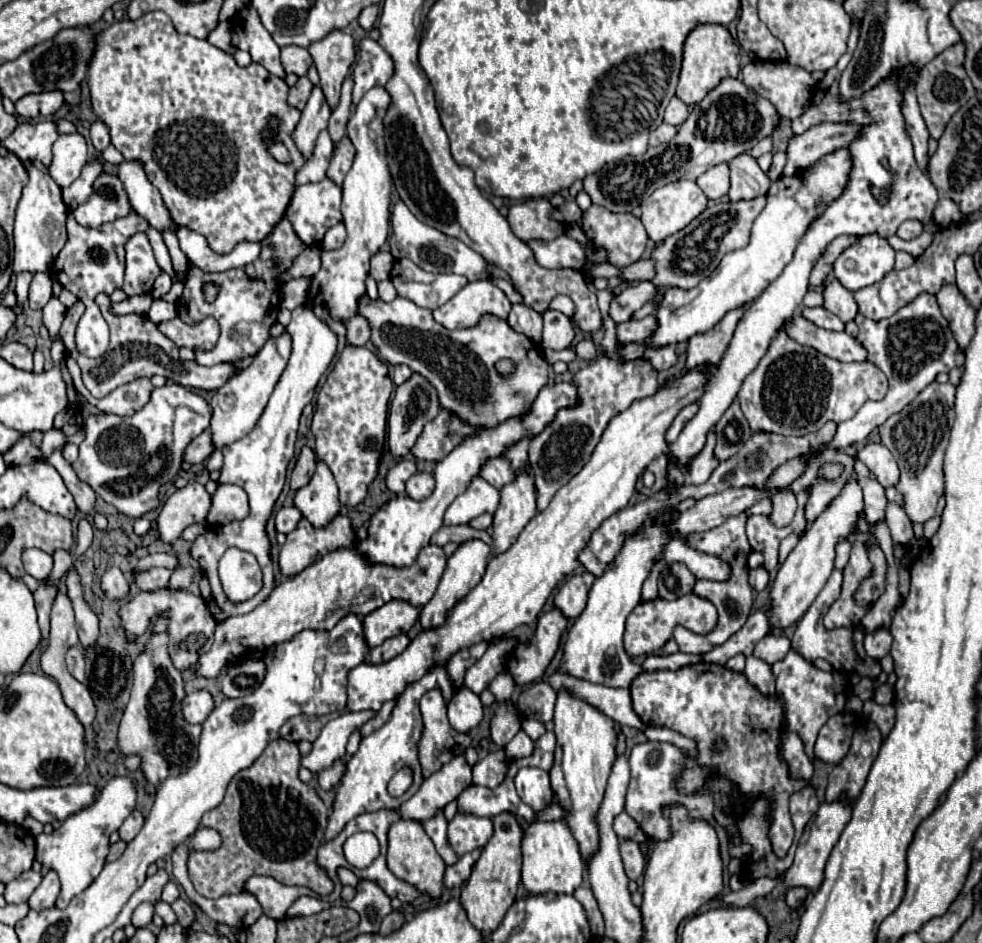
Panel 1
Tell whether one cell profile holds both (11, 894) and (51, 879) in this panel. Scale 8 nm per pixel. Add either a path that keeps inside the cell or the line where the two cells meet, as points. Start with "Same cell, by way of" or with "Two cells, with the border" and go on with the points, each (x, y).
Two cells, with the border (27, 902), (28, 899), (30, 899), (30, 897), (32, 896), (32, 893), (34, 893), (34, 891), (40, 886), (43, 877)

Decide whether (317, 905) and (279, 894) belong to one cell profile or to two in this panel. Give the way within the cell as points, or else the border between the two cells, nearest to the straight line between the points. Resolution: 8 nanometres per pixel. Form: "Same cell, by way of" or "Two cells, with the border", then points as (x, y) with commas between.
Two cells, with the border (286, 917), (288, 909), (292, 906), (292, 903), (296, 901), (296, 899), (299, 899), (301, 896), (313, 897), (314, 895)

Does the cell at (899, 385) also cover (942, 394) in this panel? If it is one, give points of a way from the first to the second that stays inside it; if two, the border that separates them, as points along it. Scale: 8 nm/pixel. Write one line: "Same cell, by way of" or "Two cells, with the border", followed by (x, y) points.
Two cells, with the border (876, 431), (892, 415), (900, 413), (900, 411), (904, 410), (904, 407), (912, 405), (913, 400), (923, 390), (928, 389), (930, 383), (935, 382)

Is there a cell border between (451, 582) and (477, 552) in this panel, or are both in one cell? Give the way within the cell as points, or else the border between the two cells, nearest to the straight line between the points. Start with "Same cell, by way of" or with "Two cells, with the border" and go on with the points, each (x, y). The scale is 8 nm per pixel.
Same cell, by way of (462, 569)

